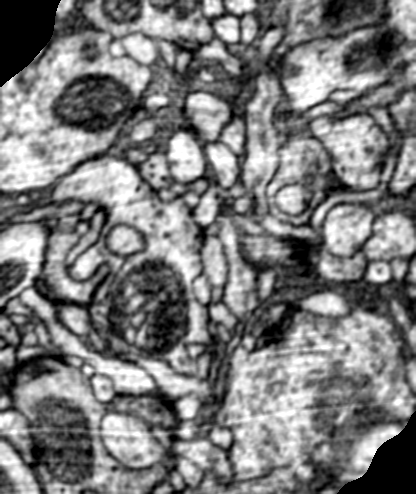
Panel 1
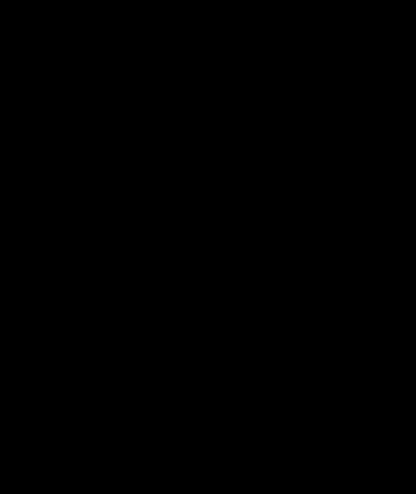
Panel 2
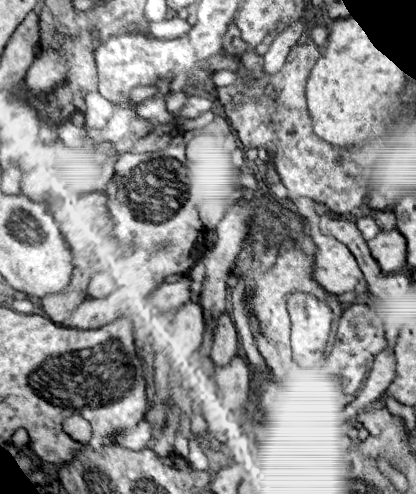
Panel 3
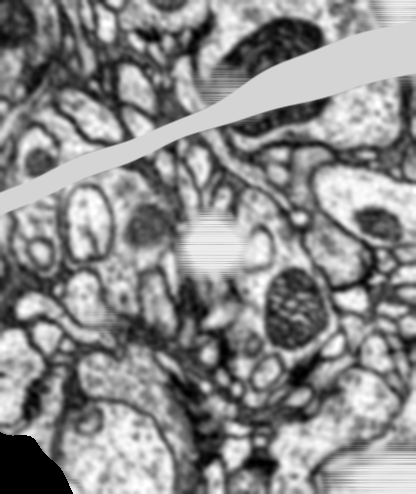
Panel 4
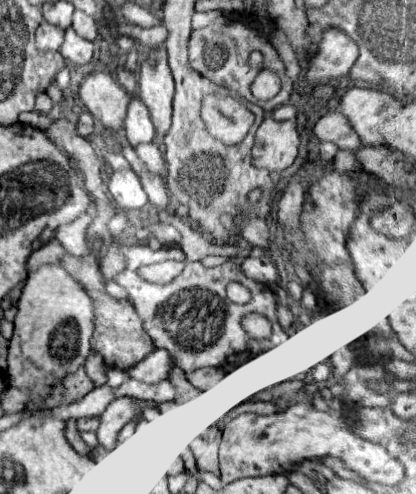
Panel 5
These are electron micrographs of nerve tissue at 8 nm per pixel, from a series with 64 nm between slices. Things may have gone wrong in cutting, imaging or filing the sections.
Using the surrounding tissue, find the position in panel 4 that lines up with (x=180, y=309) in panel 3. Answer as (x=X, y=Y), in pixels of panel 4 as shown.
(x=211, y=180)

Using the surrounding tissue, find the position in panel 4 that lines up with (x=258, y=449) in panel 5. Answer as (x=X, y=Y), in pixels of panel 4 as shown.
(x=356, y=417)

